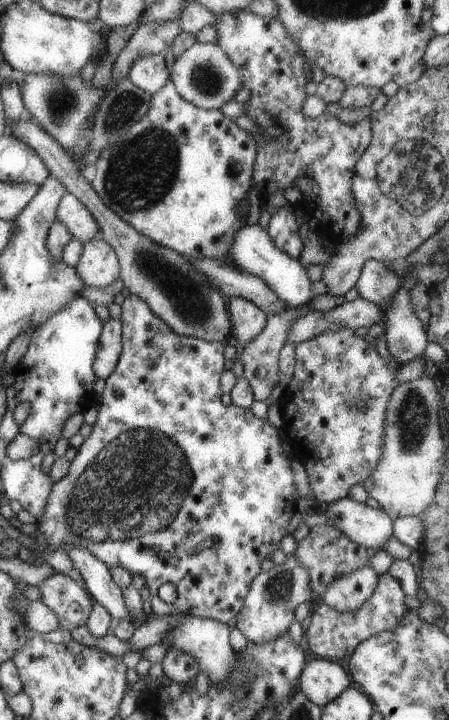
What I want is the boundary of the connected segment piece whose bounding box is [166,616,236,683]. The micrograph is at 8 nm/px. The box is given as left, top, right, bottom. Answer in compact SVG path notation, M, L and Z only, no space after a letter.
M185 616L185 620L181 621L177 628L166 637L170 647L186 652L193 658L196 658L200 664L200 669L209 676L210 683L225 681L225 677L231 672L235 666L236 652L230 646L231 628L226 623L220 623L216 620L202 619L201 617Z

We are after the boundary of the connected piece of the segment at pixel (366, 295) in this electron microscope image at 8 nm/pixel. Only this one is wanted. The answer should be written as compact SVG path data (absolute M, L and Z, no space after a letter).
M368 260L363 267L360 279L354 286L360 297L380 307L400 288L402 278L396 275L388 264L378 260Z

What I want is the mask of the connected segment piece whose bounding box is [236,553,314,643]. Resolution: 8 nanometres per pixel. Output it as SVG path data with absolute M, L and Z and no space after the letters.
M294 553L288 554L286 562L276 564L266 572L261 571L256 579L252 580L243 608L236 616L236 628L252 643L268 643L289 630L295 618L295 609L303 601L313 599L308 570L300 564Z

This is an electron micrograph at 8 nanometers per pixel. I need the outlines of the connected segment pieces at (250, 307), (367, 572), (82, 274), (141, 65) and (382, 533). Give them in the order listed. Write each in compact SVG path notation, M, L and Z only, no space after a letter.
M233 297L228 308L231 319L229 337L239 348L248 345L266 327L269 315L254 302L241 297Z
M363 565L360 569L347 575L338 576L328 584L322 600L340 613L359 609L374 593L379 575L370 565Z
M96 236L84 244L75 270L86 287L109 288L120 278L121 267L116 252Z
M150 54L134 62L128 78L135 86L152 96L169 82L171 72L164 54Z
M349 497L328 505L328 523L362 547L382 549L394 533L394 520L383 509L374 510Z

